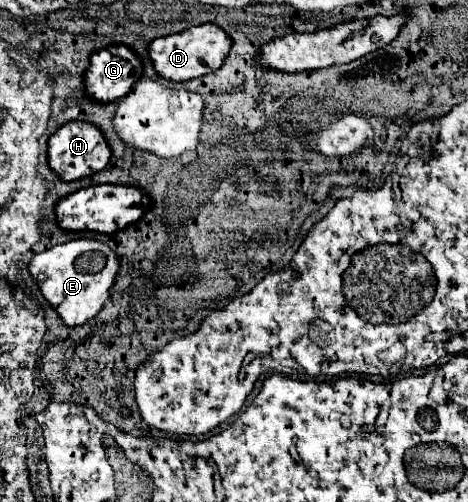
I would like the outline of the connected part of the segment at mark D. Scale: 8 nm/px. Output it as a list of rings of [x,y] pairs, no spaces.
[[[203,23],[203,25],[197,25],[197,27],[185,29],[181,33],[155,39],[149,47],[149,55],[153,59],[153,65],[155,65],[157,73],[163,75],[165,79],[189,81],[189,79],[195,79],[195,77],[217,71],[223,65],[225,57],[229,55],[231,45],[233,45],[231,37],[219,25]]]

